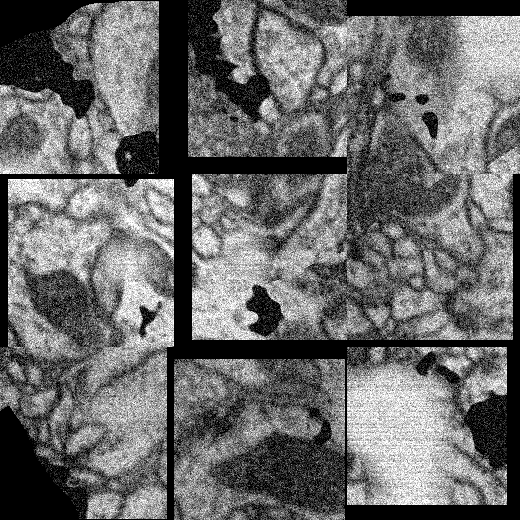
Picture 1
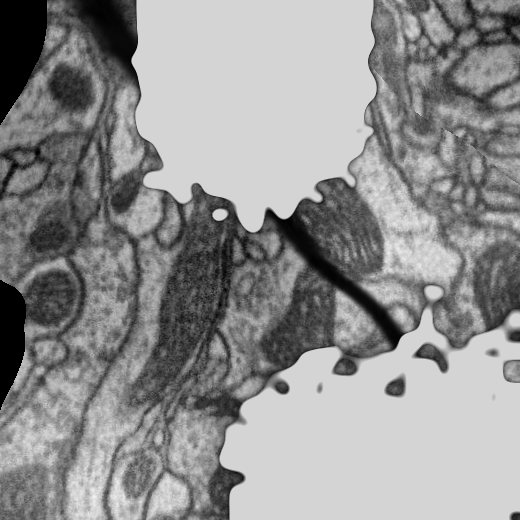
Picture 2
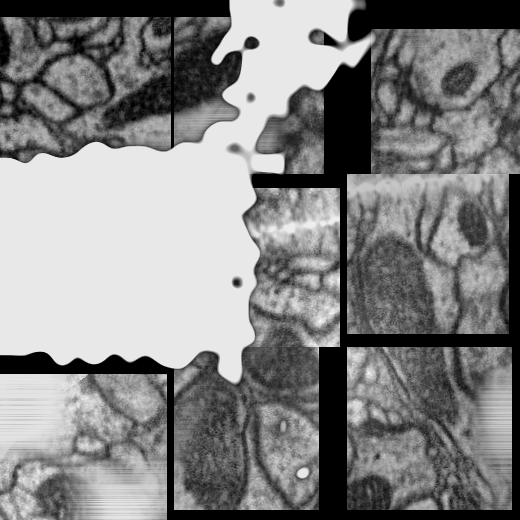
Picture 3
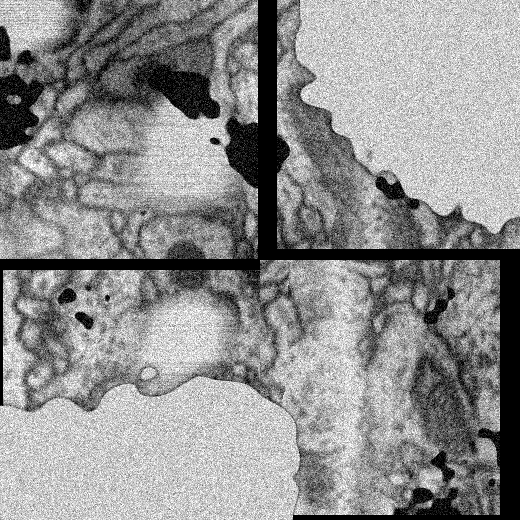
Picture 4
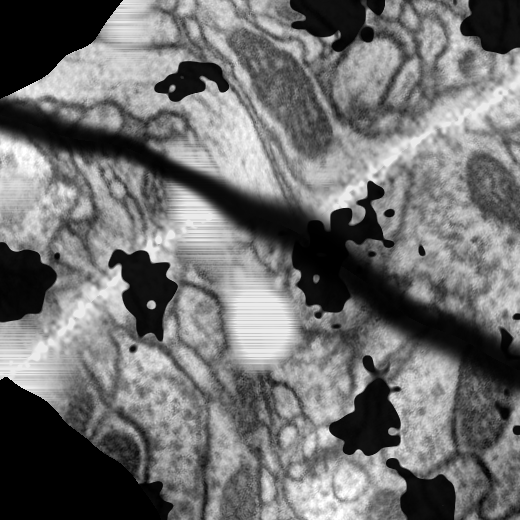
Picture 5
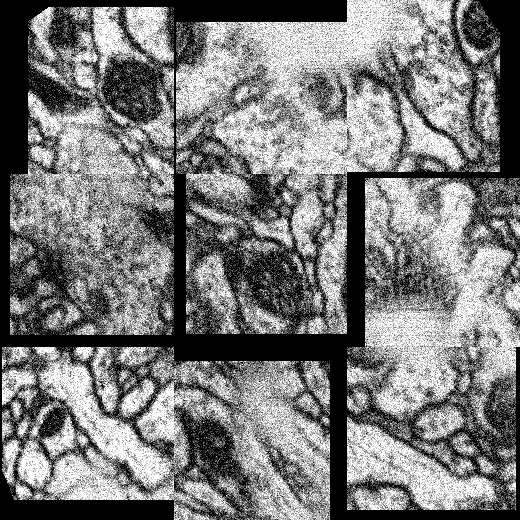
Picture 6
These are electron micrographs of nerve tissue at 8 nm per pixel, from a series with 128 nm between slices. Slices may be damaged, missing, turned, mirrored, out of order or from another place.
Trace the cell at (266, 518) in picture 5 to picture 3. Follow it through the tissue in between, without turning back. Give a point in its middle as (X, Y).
(481, 489)

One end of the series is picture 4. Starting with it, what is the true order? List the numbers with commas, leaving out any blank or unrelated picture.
4, 6, 5, 2, 3, 1

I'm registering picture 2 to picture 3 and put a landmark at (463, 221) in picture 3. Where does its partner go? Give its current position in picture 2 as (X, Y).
(133, 201)

